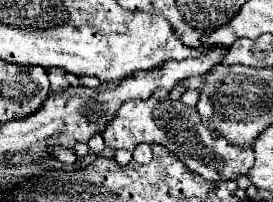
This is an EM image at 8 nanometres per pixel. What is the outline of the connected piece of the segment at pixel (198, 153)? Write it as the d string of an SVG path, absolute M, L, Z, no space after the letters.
M135 99L127 101L119 107L115 117L107 123L107 129L103 131L105 145L109 149L129 149L133 151L139 143L161 143L167 149L171 149L191 171L199 173L203 179L211 181L227 181L237 179L239 175L247 173L253 167L253 149L235 147L227 139L219 137L219 133L213 133L207 129L199 113L195 109L187 109L181 101L171 99Z

